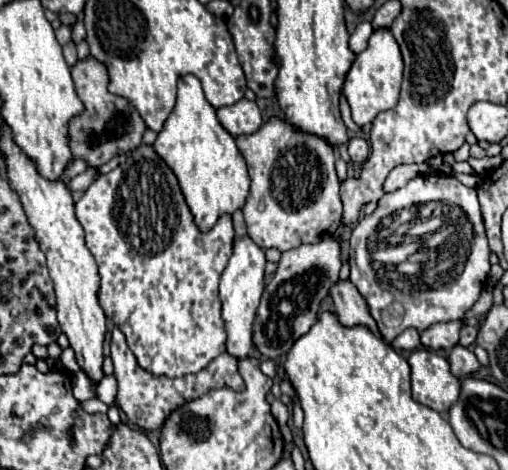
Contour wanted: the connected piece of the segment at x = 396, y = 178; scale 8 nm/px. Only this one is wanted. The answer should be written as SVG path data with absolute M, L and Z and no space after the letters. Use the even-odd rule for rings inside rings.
M420 163L420 165L398 165L390 171L390 175L386 177L386 183L384 183L384 189L386 191L396 191L400 187L404 187L410 179L418 177L418 175L424 175L426 171L430 169L428 163Z

